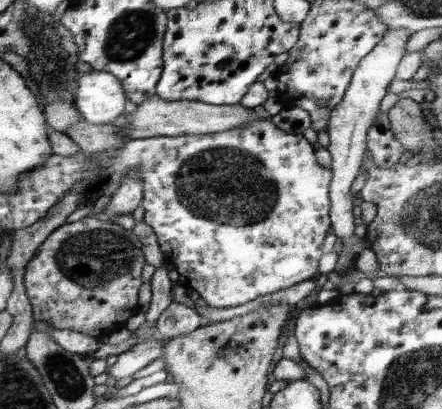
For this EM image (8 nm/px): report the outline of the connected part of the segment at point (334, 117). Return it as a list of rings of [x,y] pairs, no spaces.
[[[392,29],[386,33],[385,37],[358,65],[356,72],[346,90],[345,97],[332,111],[329,117],[327,132],[329,135],[329,145],[327,150],[331,153],[332,184],[330,184],[330,198],[332,198],[332,208],[330,208],[330,217],[333,222],[334,234],[342,239],[342,250],[353,247],[359,242],[359,237],[354,234],[356,226],[354,224],[354,196],[352,185],[358,177],[367,151],[367,132],[372,126],[375,115],[379,111],[380,101],[388,95],[390,83],[396,80],[396,69],[406,51],[406,44],[411,35],[408,35],[406,29]]]

